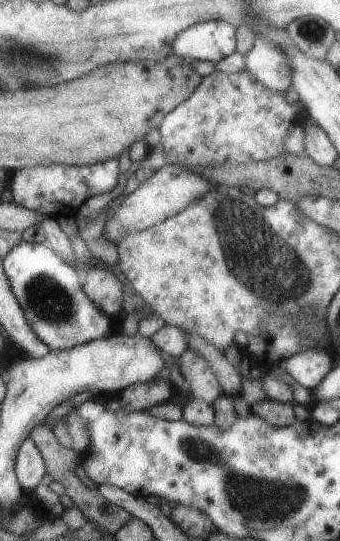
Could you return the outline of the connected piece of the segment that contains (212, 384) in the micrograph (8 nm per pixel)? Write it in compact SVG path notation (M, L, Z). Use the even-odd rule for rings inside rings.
M190 347L182 355L181 361L181 372L187 379L193 397L214 404L226 395L216 369L199 350Z

